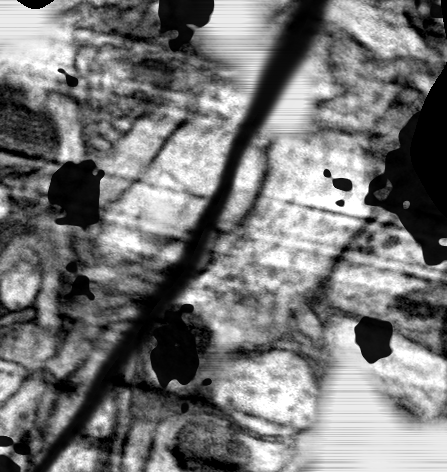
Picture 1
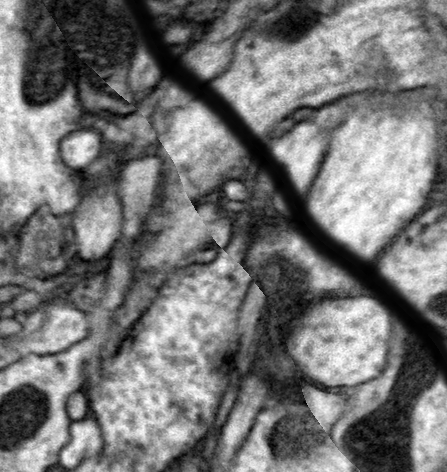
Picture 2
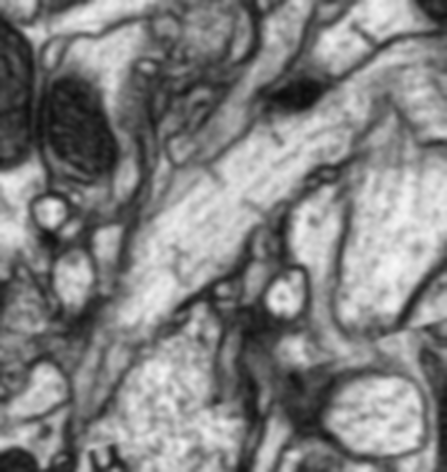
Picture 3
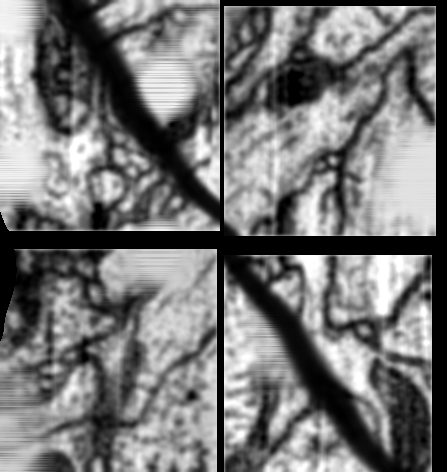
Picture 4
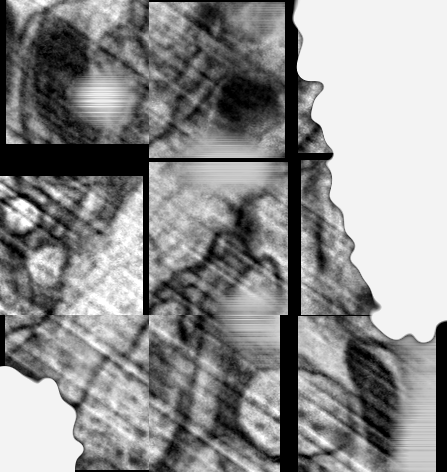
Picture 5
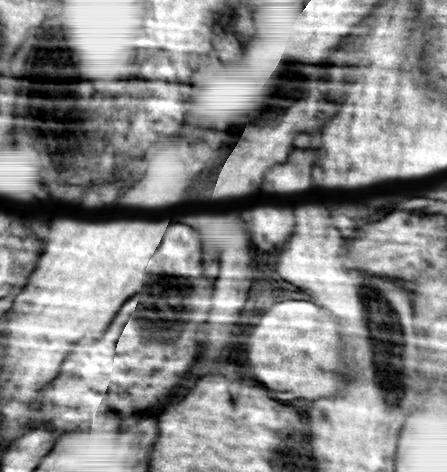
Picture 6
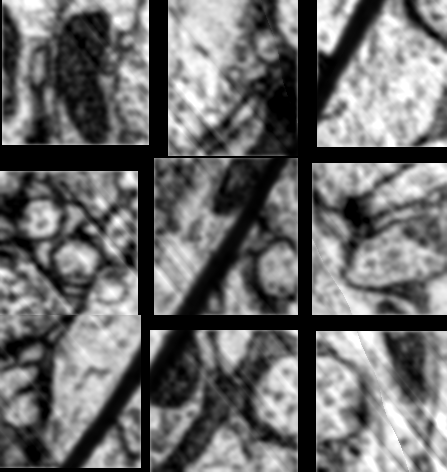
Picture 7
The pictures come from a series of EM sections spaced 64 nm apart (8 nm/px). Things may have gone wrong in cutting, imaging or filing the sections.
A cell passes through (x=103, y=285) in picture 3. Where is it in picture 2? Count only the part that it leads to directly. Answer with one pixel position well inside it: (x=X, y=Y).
(x=154, y=224)

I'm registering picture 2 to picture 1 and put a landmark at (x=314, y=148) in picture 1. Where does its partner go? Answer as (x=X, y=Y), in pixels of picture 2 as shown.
(x=381, y=132)

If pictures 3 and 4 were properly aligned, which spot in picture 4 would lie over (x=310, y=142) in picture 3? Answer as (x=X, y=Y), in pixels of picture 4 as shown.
(x=318, y=124)

